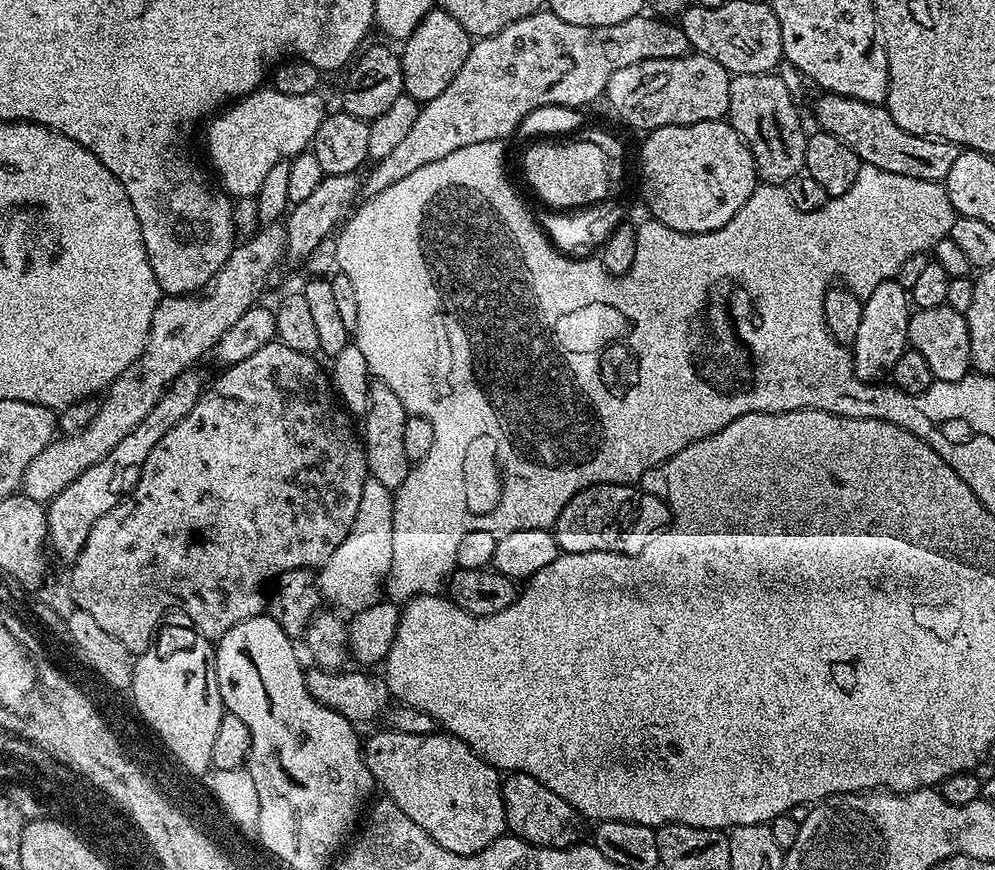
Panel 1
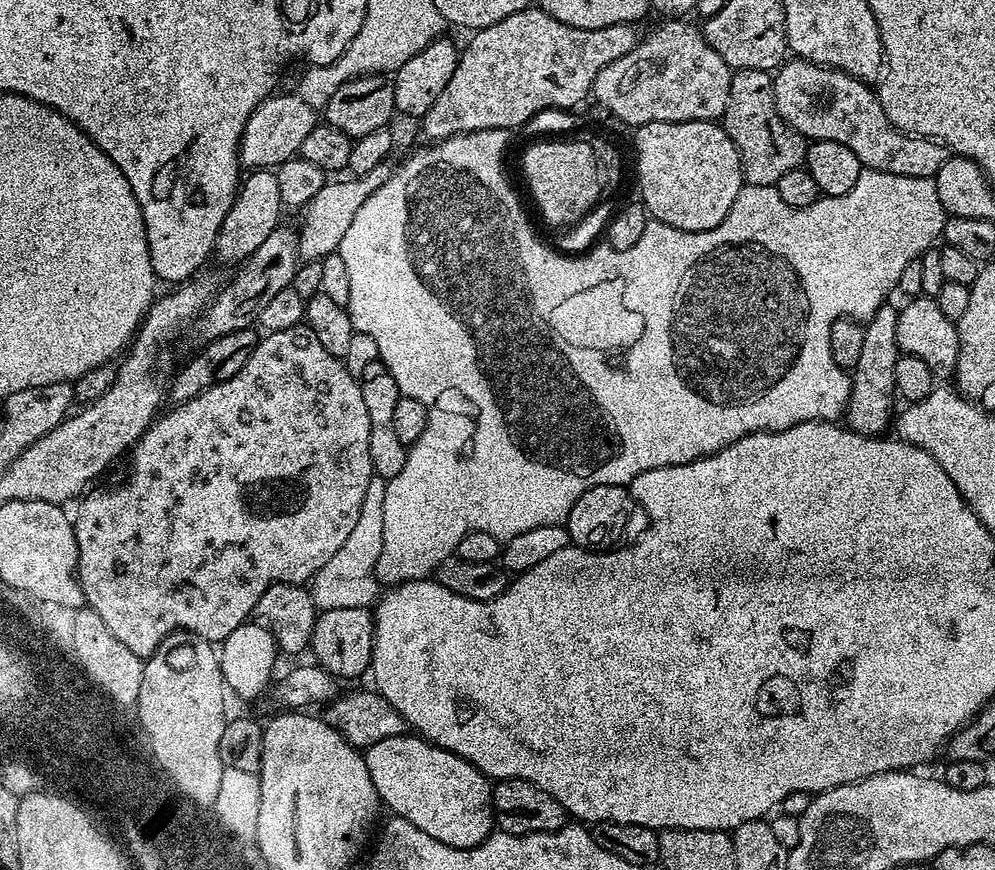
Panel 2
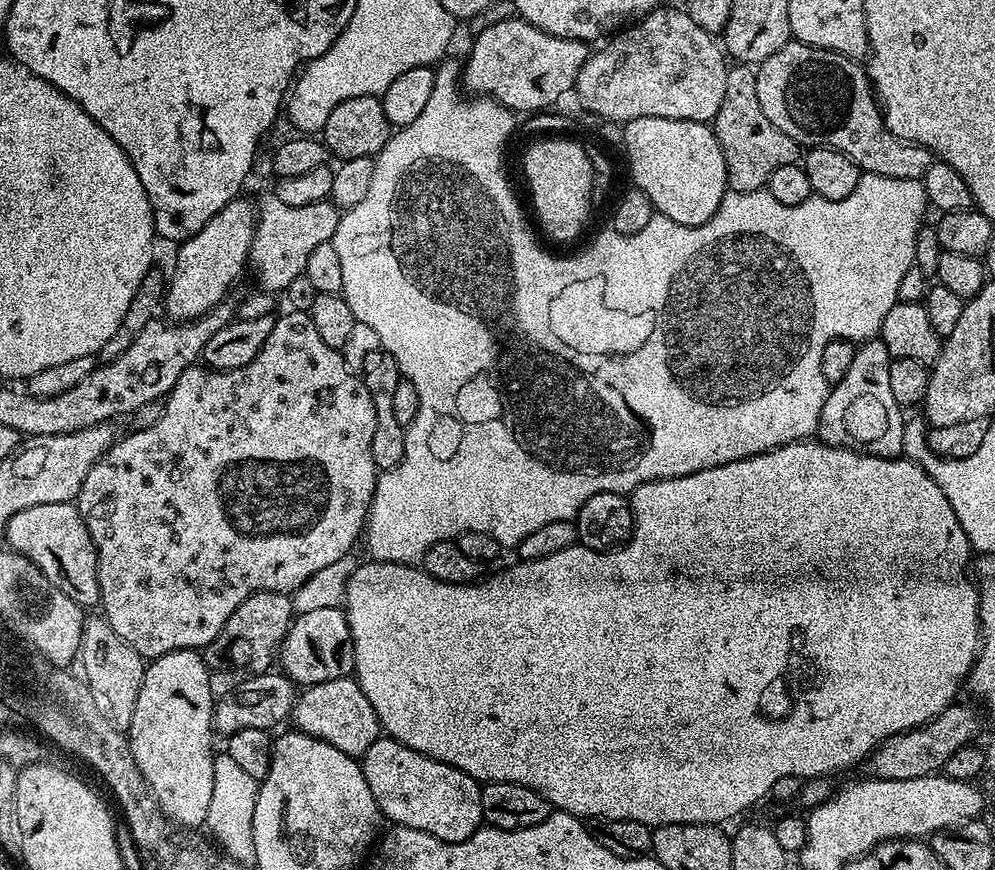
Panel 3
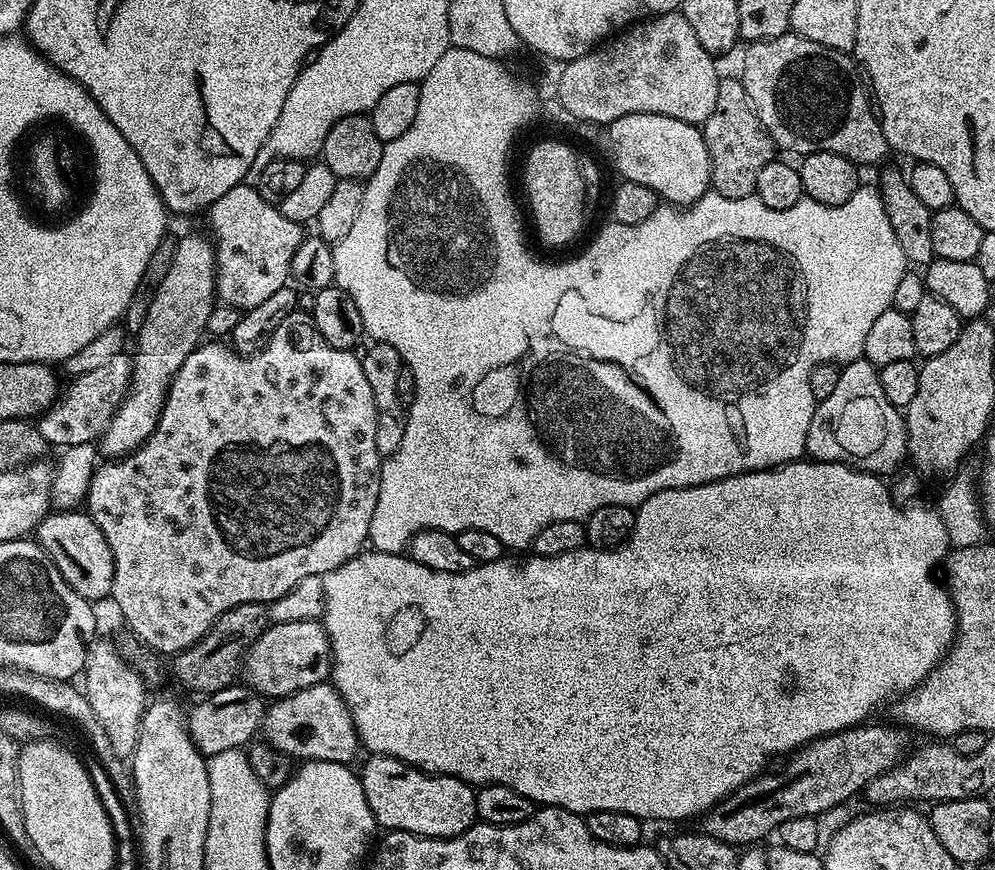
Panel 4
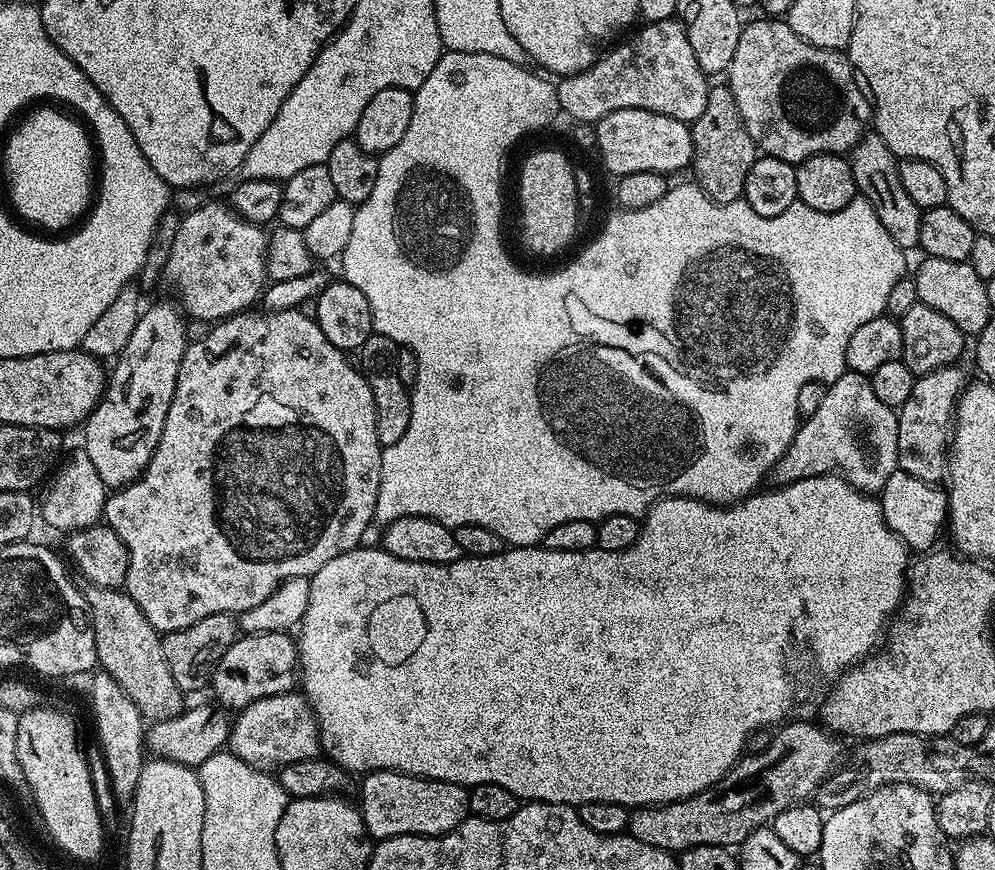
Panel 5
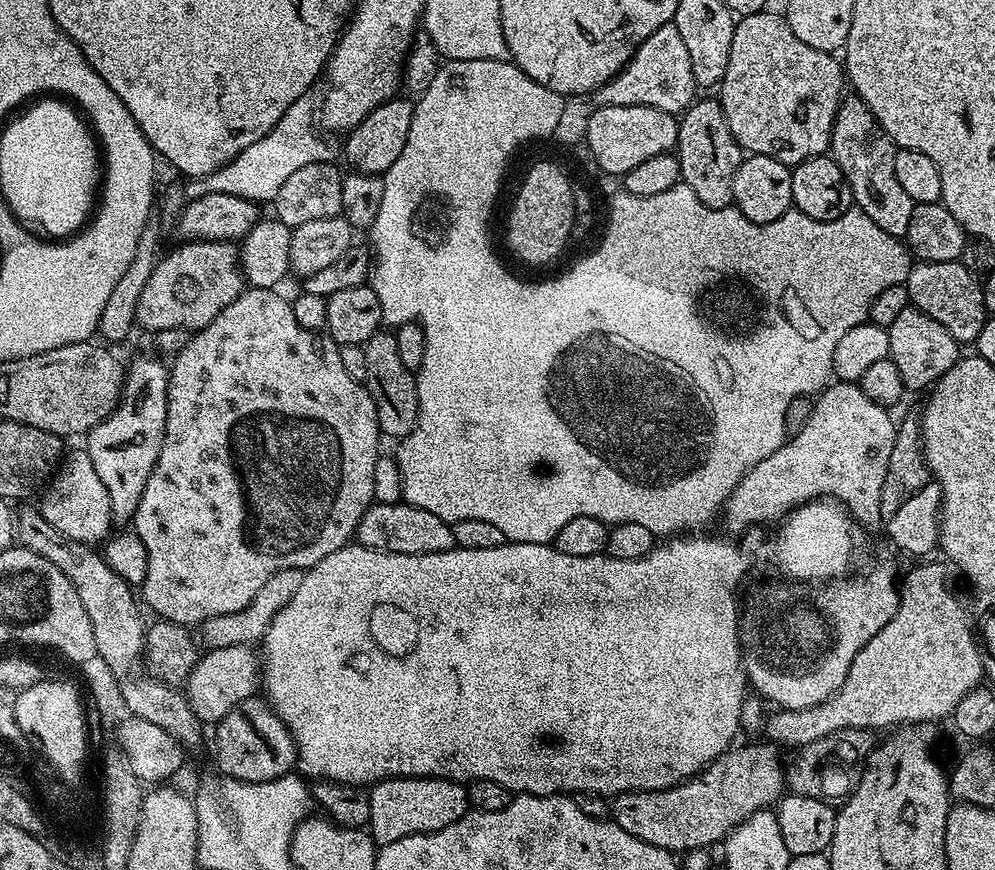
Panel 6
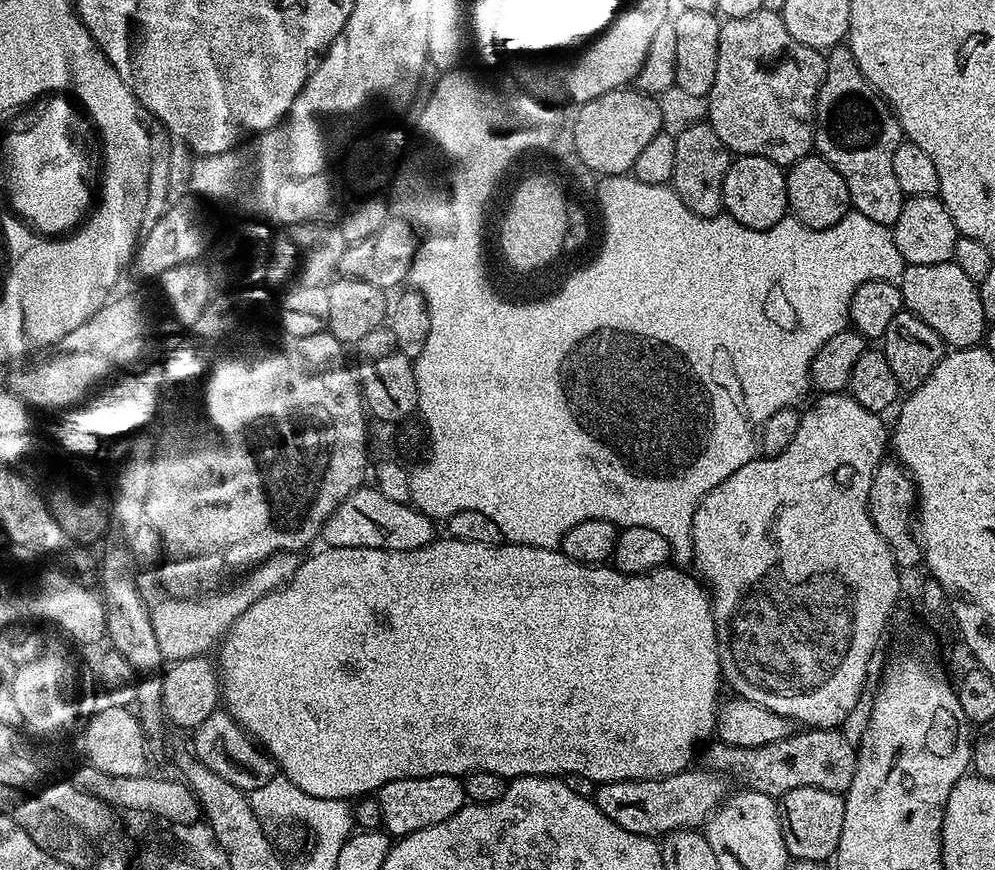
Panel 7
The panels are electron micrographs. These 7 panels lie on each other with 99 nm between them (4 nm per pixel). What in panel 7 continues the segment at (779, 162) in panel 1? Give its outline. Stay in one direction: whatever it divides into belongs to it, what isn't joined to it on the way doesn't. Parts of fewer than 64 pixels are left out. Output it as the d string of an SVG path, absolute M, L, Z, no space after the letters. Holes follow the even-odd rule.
M701 122L682 130L675 135L677 150L675 151L675 161L671 187L694 210L694 214L699 216L719 216L724 212L724 179L728 173L728 168L734 159L733 153L714 134L712 125Z

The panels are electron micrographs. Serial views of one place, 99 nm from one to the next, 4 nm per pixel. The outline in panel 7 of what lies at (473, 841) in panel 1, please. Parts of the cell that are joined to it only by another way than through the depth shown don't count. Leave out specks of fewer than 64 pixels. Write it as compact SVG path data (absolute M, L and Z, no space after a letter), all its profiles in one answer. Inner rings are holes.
M407 776L394 782L386 782L379 790L378 799L382 806L383 831L392 838L409 836L418 830L426 830L426 826L438 826L438 822L446 822L446 818L458 814L458 810L466 803L463 779L455 776L423 776L422 778Z

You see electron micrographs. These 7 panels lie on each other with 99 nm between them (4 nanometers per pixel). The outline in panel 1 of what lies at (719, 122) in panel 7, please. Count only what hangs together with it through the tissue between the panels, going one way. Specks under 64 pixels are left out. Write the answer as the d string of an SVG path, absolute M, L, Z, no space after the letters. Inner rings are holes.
M820 94L816 100L816 120L823 131L846 142L863 163L906 178L943 182L946 174L950 174L950 166L954 166L954 158L962 151L961 145L948 140L902 131L887 107L845 96Z

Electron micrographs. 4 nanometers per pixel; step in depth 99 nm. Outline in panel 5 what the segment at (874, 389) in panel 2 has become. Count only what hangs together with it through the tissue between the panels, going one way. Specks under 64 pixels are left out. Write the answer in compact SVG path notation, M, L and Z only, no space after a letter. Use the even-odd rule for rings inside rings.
M845 371L832 384L827 385L828 393L822 398L822 406L814 410L796 429L794 442L786 450L786 454L774 469L775 483L783 486L811 476L826 476L839 474L847 484L852 484L860 492L880 494L886 486L890 474L898 469L898 422L897 413L886 402L874 394L874 386L869 377L860 372Z

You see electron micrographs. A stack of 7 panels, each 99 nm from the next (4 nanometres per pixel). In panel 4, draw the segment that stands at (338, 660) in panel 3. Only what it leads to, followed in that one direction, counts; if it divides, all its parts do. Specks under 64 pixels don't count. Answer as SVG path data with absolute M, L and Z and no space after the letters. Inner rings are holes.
M320 620L306 622L269 623L260 637L247 648L242 663L242 676L247 687L253 688L265 698L289 696L298 690L306 690L306 686L325 683L332 670L332 644Z

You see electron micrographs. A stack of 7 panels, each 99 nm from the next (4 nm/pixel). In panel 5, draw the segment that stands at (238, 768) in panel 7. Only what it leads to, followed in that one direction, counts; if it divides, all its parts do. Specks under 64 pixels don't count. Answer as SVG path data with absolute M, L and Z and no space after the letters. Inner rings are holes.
M296 690L274 694L270 698L258 698L258 702L250 702L245 708L239 709L232 720L232 732L228 735L227 747L238 758L242 758L242 762L261 770L279 770L290 762L314 760L322 752L320 727L314 710L309 706L307 696Z

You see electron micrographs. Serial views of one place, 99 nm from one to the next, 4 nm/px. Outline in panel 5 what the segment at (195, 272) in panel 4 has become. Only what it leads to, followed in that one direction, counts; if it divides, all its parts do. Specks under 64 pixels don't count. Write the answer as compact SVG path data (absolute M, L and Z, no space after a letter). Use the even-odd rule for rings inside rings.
M175 303L172 304L156 304L153 308L143 309L138 326L134 326L134 334L130 334L130 342L126 342L120 355L115 357L113 364L116 365L110 368L110 379L104 389L104 396L82 425L82 449L94 462L94 467L108 490L125 488L140 479L156 452L158 438L162 438L162 426L166 426L166 414L174 398L178 370L182 366L184 351L189 346L185 313Z

